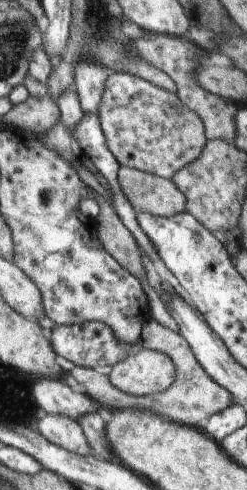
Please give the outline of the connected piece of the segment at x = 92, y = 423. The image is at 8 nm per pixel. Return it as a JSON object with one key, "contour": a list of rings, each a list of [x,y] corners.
{"contour":[[[101,406],[99,411],[89,413],[83,419],[79,419],[79,425],[83,429],[95,455],[99,456],[103,461],[111,461],[115,465],[122,465],[121,461],[113,455],[111,445],[109,445],[109,441],[105,437],[105,427],[111,421],[111,417],[113,417],[112,412]]]}

